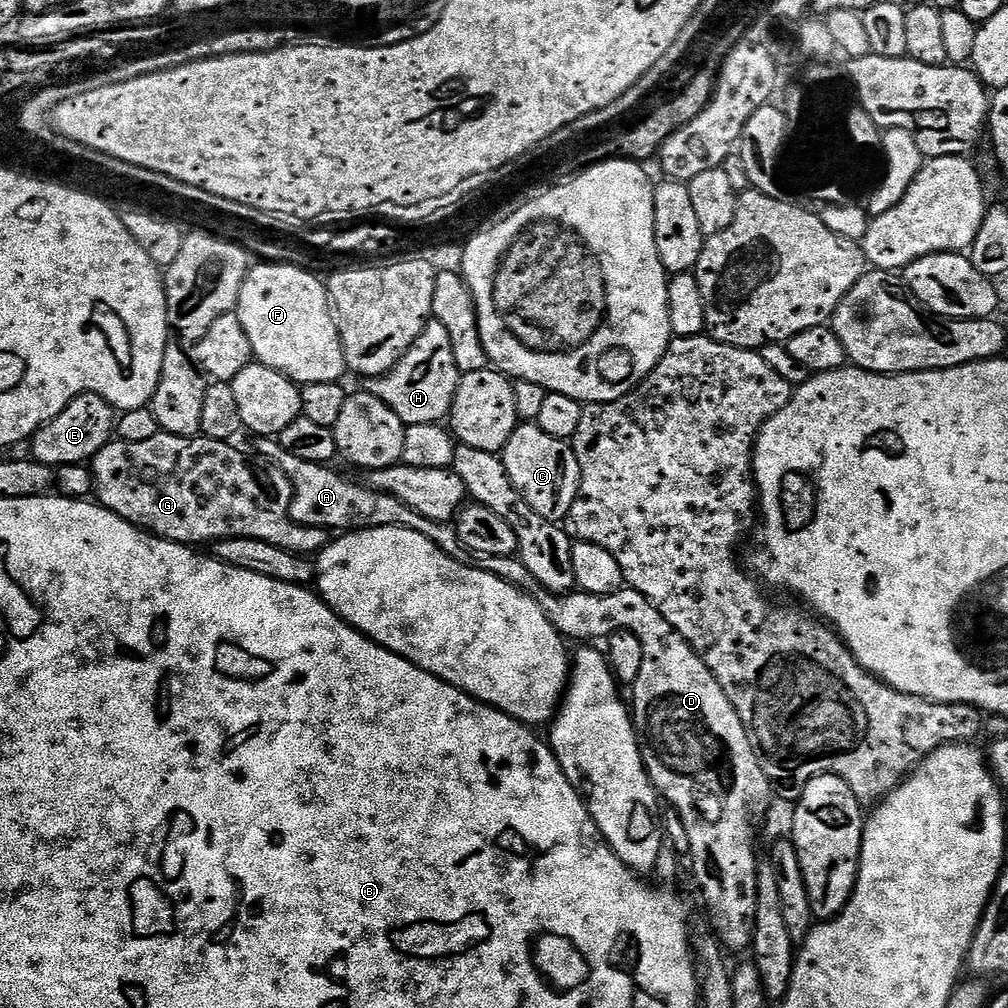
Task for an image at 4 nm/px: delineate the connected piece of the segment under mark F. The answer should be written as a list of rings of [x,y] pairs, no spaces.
[[[260,262],[257,265],[257,268],[256,265],[249,267],[234,309],[236,317],[242,322],[242,330],[246,330],[246,338],[250,338],[253,357],[267,368],[278,370],[297,386],[343,381],[343,376],[346,376],[344,347],[325,281],[317,273],[295,268],[293,264]]]

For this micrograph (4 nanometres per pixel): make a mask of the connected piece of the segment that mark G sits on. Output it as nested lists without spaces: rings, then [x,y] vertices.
[[[169,432],[154,434],[147,442],[126,442],[119,438],[113,438],[98,454],[90,461],[90,471],[94,485],[94,496],[105,508],[109,508],[114,514],[118,514],[126,522],[130,522],[136,528],[143,528],[145,532],[159,536],[162,540],[173,540],[175,544],[187,544],[189,546],[211,545],[218,540],[229,540],[230,538],[258,538],[278,546],[282,550],[290,550],[301,554],[316,554],[321,548],[330,542],[330,532],[327,528],[315,528],[314,526],[302,526],[292,520],[292,483],[286,474],[282,474],[280,468],[265,467],[265,472],[259,472],[242,453],[236,449],[235,443],[226,440],[211,440],[203,434],[198,436],[175,436]]]

